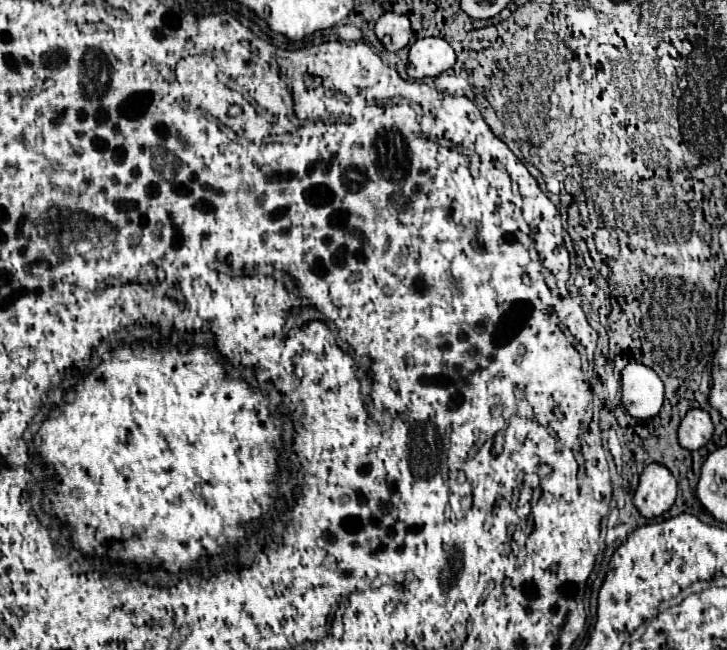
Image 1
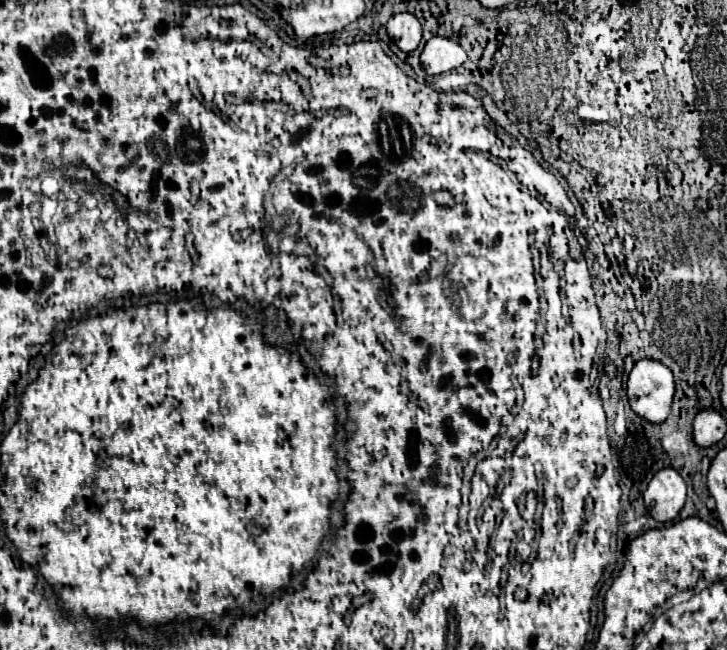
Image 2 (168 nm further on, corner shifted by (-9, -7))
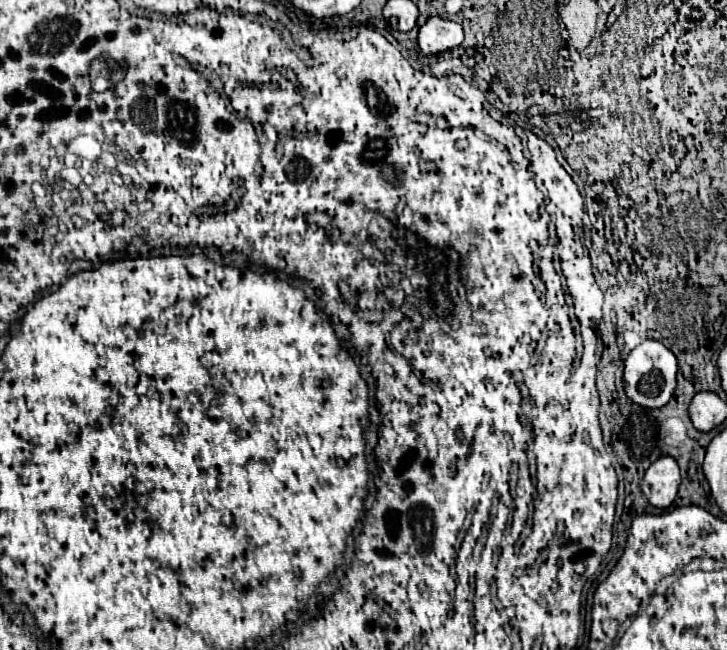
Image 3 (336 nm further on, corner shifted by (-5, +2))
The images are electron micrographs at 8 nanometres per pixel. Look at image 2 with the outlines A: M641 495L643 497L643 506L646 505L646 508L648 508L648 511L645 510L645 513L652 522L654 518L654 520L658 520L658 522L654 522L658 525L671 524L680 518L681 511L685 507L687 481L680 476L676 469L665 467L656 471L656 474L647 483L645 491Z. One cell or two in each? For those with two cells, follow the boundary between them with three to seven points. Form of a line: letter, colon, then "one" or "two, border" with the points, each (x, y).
A: one

